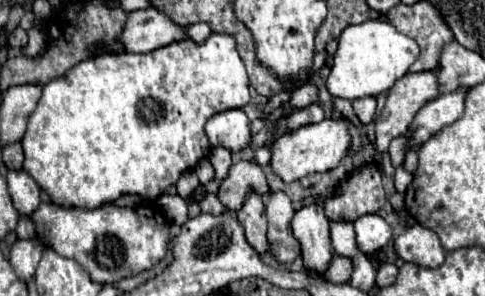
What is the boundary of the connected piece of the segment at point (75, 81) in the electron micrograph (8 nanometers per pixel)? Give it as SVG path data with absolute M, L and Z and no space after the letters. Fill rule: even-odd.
M213 33L203 43L195 43L193 39L175 41L173 45L165 45L165 47L149 51L149 53L121 53L121 55L105 53L105 55L97 55L97 57L91 57L87 61L77 63L67 75L53 79L53 81L43 85L43 95L37 103L37 109L29 115L27 131L21 139L21 145L25 151L23 171L27 171L37 181L37 185L51 197L51 201L57 201L57 205L77 205L83 209L95 209L97 205L103 205L105 201L119 199L121 195L139 195L141 199L157 199L171 185L177 183L177 179L181 177L183 171L195 169L195 165L211 153L211 143L209 143L209 137L205 133L205 123L213 115L217 115L225 109L237 109L237 107L243 107L247 103L249 103L249 79L245 73L245 65L237 53L235 41L229 35Z

